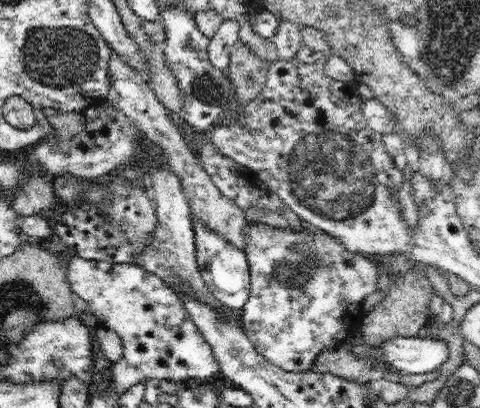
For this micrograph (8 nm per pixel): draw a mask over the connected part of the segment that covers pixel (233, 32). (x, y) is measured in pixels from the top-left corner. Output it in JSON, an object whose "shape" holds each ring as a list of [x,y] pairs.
{"shape":[[[223,21],[218,28],[216,35],[209,40],[208,58],[217,69],[227,71],[229,49],[239,41],[239,21]]]}

